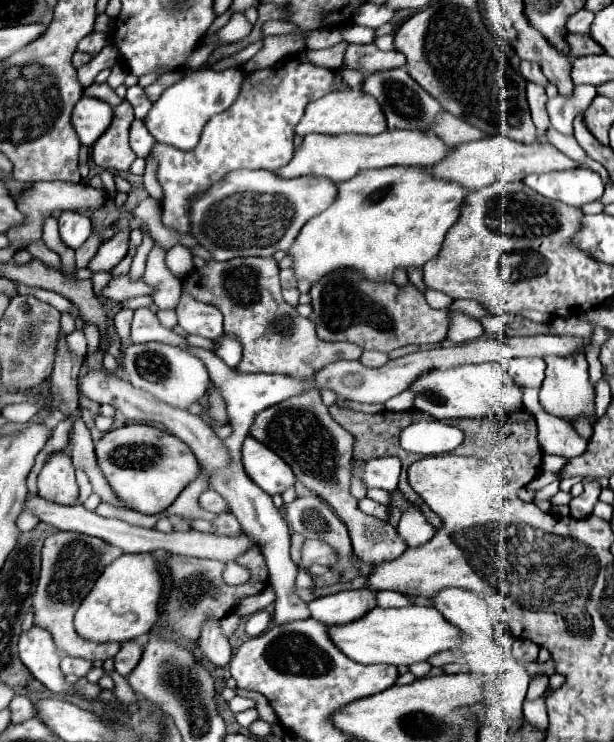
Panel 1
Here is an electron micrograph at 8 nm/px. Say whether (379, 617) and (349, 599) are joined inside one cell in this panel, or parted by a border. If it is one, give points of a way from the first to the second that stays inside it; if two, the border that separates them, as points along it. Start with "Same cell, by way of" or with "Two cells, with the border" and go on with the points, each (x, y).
Two cells, with the border (327, 625), (347, 624), (349, 621), (357, 620), (358, 618), (364, 616), (365, 613), (372, 611), (372, 608), (375, 608), (377, 605)

